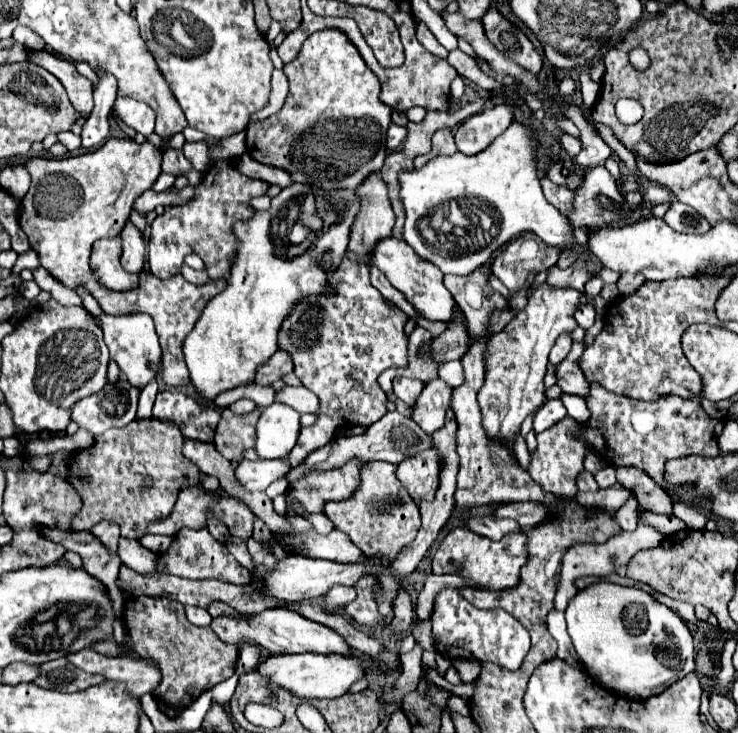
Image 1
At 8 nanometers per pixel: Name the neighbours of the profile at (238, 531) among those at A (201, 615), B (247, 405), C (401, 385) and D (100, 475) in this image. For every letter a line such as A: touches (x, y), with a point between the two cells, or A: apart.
A: apart
B: apart
C: apart
D: touches (173, 507)

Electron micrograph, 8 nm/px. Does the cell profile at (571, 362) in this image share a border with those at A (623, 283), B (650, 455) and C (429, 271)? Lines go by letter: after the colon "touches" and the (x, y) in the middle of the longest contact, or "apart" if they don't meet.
A: apart
B: touches (588, 390)
C: apart

